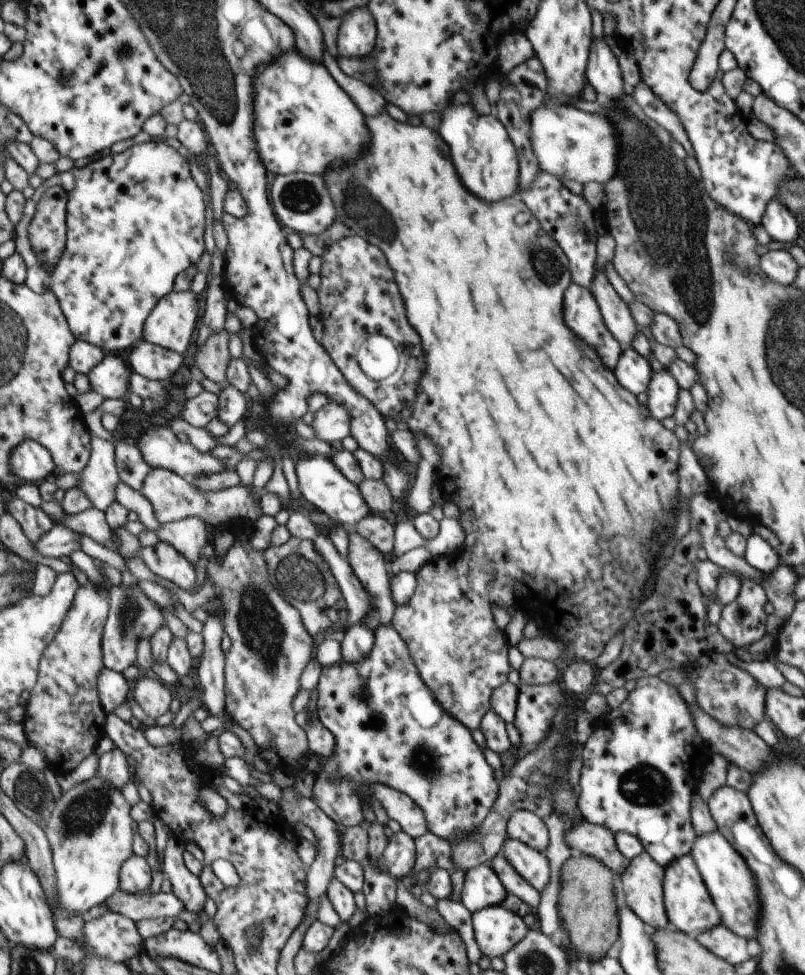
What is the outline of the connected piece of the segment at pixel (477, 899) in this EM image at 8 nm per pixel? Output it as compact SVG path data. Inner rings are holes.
M491 866L469 868L460 892L460 902L471 914L498 906L506 898L507 888Z

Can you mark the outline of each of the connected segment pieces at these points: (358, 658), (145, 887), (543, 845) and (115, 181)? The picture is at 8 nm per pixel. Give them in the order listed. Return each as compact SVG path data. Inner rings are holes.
M364 620L348 627L343 640L343 658L350 664L362 662L375 642L375 632Z
M135 854L123 866L121 888L126 892L142 894L150 891L154 882L154 872L148 858Z
M520 809L508 818L506 834L538 852L548 851L548 828L536 813Z
M149 141L140 145L134 145L123 153L112 153L106 157L102 156L85 167L73 168L68 172L56 174L52 178L45 180L41 187L37 188L33 197L29 199L26 206L26 214L20 224L17 225L17 244L18 251L26 259L29 268L28 285L34 292L44 294L48 290L52 290L60 298L60 304L63 305L64 312L68 316L71 329L75 332L79 340L88 341L105 350L105 352L124 352L124 350L132 350L137 344L143 342L146 338L147 322L151 318L152 312L159 306L163 299L174 292L174 286L179 274L186 272L191 266L198 264L206 252L206 212L208 212L208 204L206 204L206 196L204 190L198 186L198 182L194 180L190 162L172 146L158 141ZM55 186L63 186L69 194L69 217L68 217L68 248L66 254L60 258L60 262L50 270L40 256L36 254L32 240L30 240L30 227L35 222L35 215L39 210L40 201L44 198L44 194Z

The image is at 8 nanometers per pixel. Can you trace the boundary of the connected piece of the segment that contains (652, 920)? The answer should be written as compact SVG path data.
M646 851L632 859L621 874L626 902L640 920L659 930L671 926L663 901L664 875L664 868Z

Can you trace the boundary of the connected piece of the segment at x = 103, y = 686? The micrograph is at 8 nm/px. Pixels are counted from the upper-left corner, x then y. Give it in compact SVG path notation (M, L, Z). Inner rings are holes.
M106 668L100 676L100 694L103 698L104 708L109 714L115 714L118 706L130 700L132 688L128 686L128 680L123 673Z

